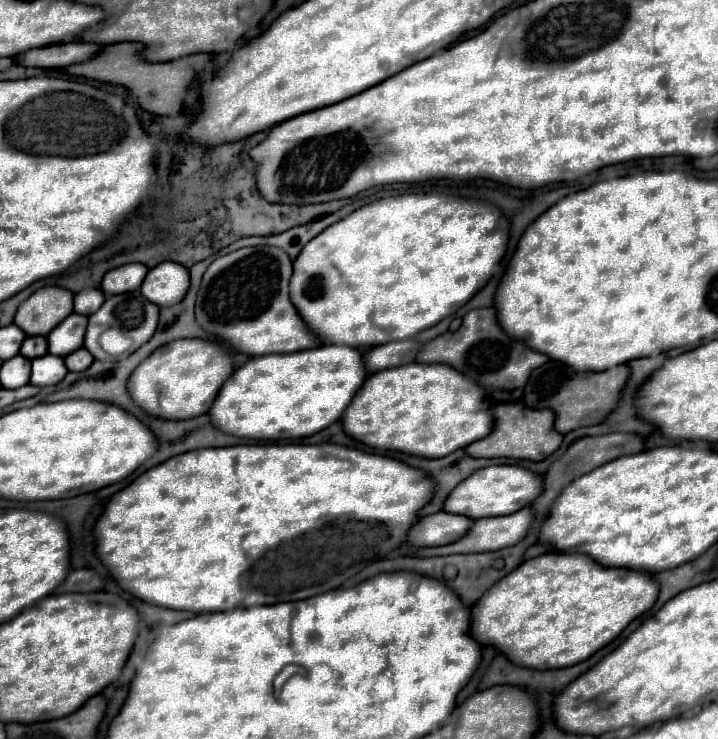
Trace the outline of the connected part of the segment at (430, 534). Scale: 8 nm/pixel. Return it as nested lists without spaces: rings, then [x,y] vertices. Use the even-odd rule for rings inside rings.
[[[447,512],[429,514],[415,522],[415,528],[411,528],[411,540],[407,542],[417,548],[451,544],[459,540],[469,530],[471,524],[473,524],[471,518],[459,514],[447,514]]]

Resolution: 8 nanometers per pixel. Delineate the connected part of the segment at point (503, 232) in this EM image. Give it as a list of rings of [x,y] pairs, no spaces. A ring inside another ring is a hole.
[[[403,194],[403,196],[395,196],[395,198],[383,198],[373,204],[363,206],[363,208],[355,210],[353,214],[349,214],[347,218],[335,222],[333,226],[323,230],[317,238],[313,238],[301,250],[301,256],[297,256],[297,260],[293,262],[291,302],[295,304],[303,322],[307,322],[309,332],[315,334],[315,338],[319,338],[321,344],[325,344],[325,346],[327,344],[347,344],[347,346],[359,348],[359,346],[379,346],[379,344],[387,344],[387,342],[395,342],[395,340],[413,338],[421,330],[431,328],[437,322],[441,322],[443,318],[455,314],[465,302],[469,302],[469,298],[481,286],[485,286],[485,282],[493,274],[493,268],[505,256],[507,238],[509,238],[509,222],[491,204],[483,204],[483,202],[459,198],[459,196],[449,196],[449,194]]]

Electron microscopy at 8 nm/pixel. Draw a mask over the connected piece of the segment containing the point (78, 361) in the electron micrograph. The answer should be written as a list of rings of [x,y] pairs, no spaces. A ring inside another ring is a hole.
[[[79,348],[77,352],[71,352],[71,356],[65,358],[69,372],[85,372],[91,366],[91,362],[93,362],[93,356],[85,348]]]

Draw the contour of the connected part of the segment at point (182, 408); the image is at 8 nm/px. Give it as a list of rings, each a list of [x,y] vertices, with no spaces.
[[[185,338],[159,346],[129,376],[127,392],[131,400],[149,416],[161,420],[189,420],[207,412],[219,388],[231,376],[231,356],[217,344]]]

